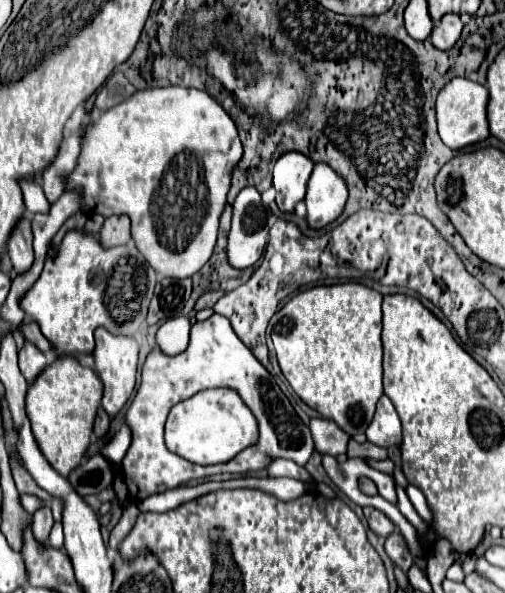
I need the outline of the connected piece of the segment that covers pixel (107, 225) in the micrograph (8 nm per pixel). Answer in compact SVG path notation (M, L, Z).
M111 215L105 219L101 227L101 243L103 247L115 247L129 243L131 239L131 221L127 215Z

